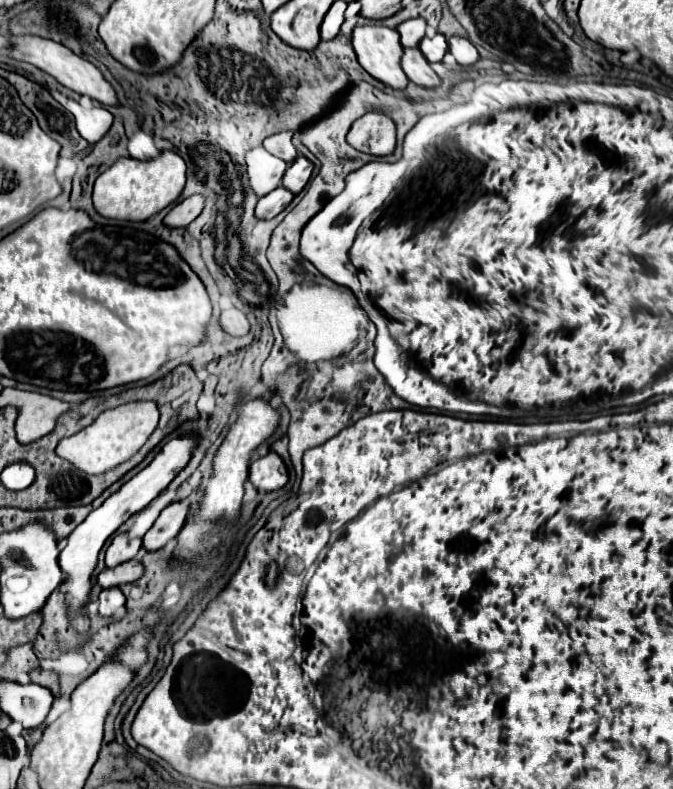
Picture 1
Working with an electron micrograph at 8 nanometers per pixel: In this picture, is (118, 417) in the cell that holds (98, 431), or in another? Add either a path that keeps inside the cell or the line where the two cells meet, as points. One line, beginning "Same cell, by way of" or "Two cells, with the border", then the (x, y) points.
Same cell, by way of (109, 427)

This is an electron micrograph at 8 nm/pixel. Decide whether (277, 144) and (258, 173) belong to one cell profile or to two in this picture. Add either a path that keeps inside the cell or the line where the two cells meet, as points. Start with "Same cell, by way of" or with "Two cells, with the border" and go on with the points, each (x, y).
Two cells, with the border (263, 145), (271, 154), (274, 154), (275, 156), (282, 158), (285, 162), (287, 162), (288, 165)

